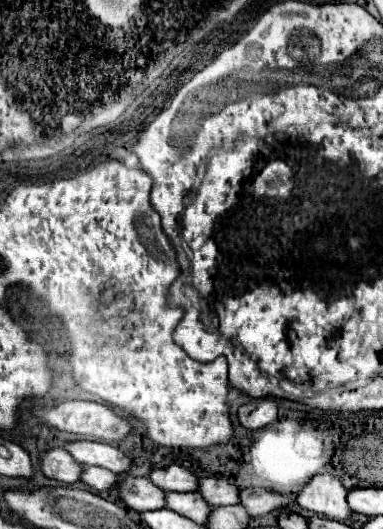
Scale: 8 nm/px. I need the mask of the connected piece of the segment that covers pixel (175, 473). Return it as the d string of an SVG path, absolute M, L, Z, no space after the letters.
M182 465L156 469L150 473L150 479L164 491L198 491L198 477Z

